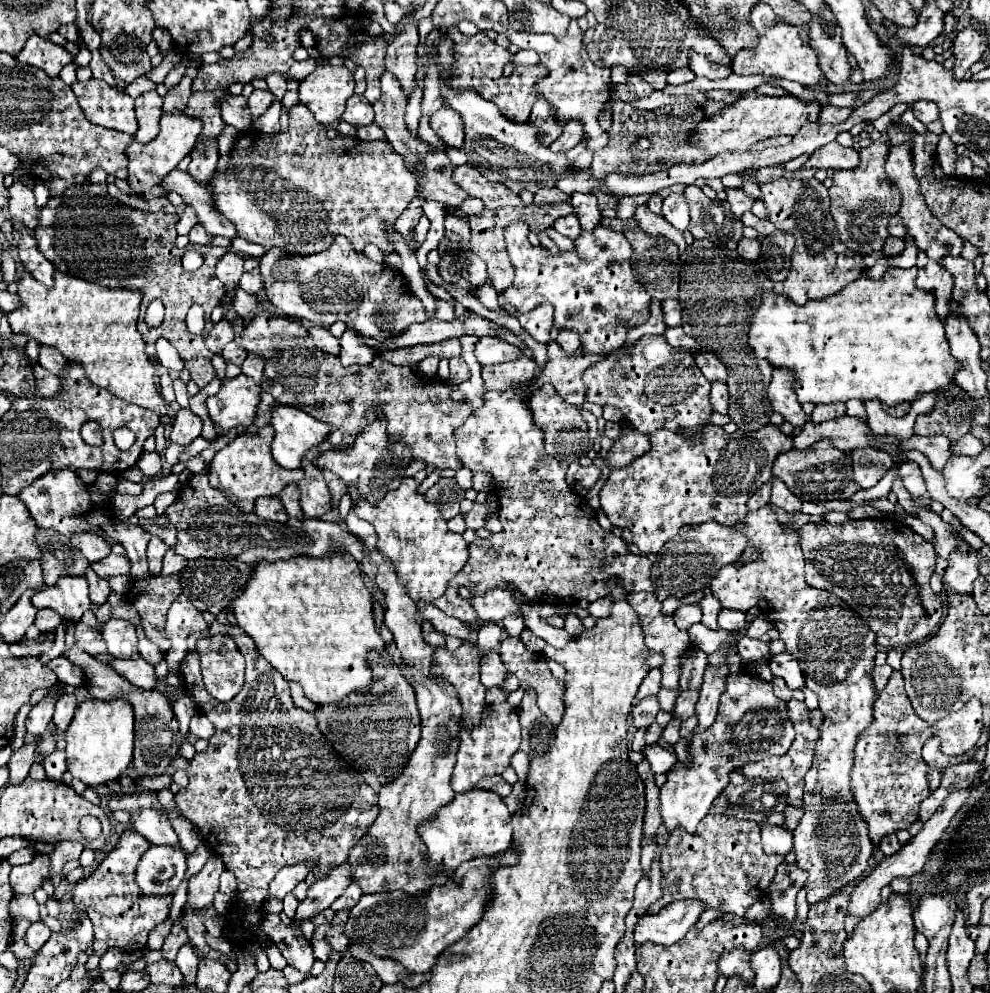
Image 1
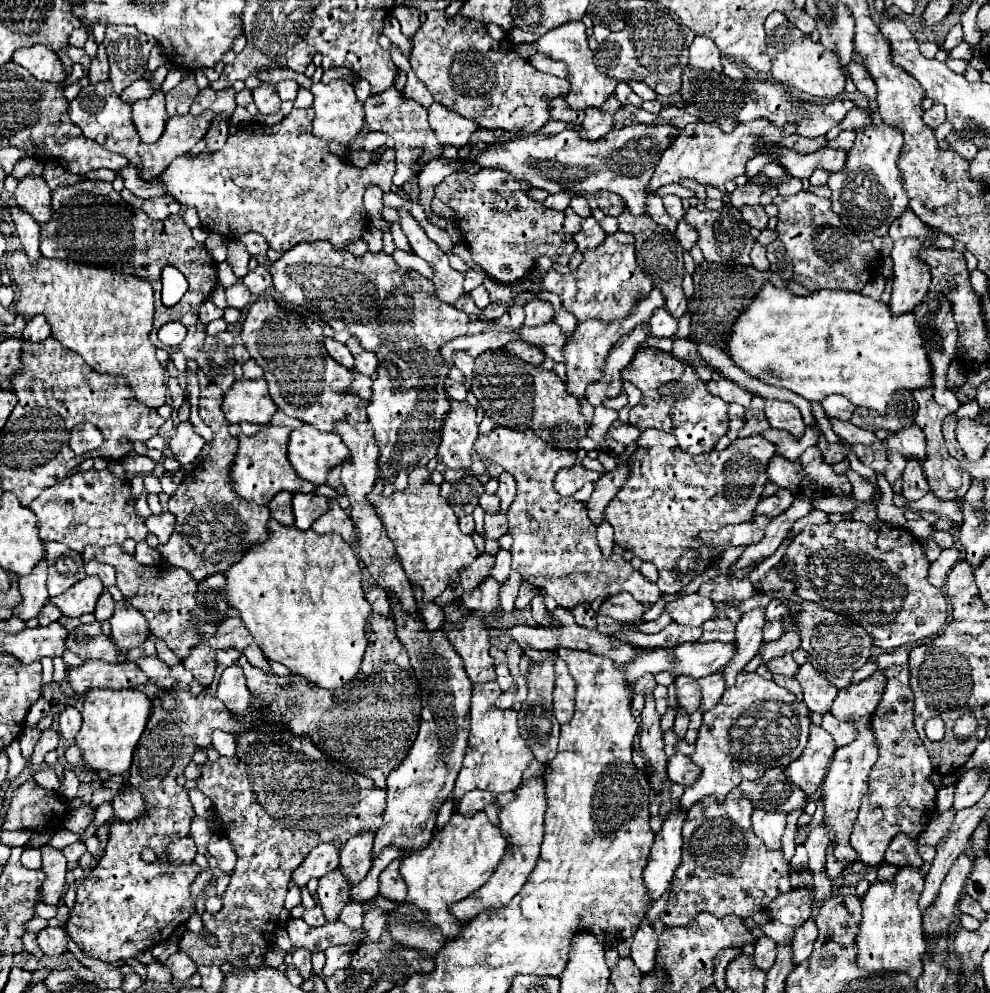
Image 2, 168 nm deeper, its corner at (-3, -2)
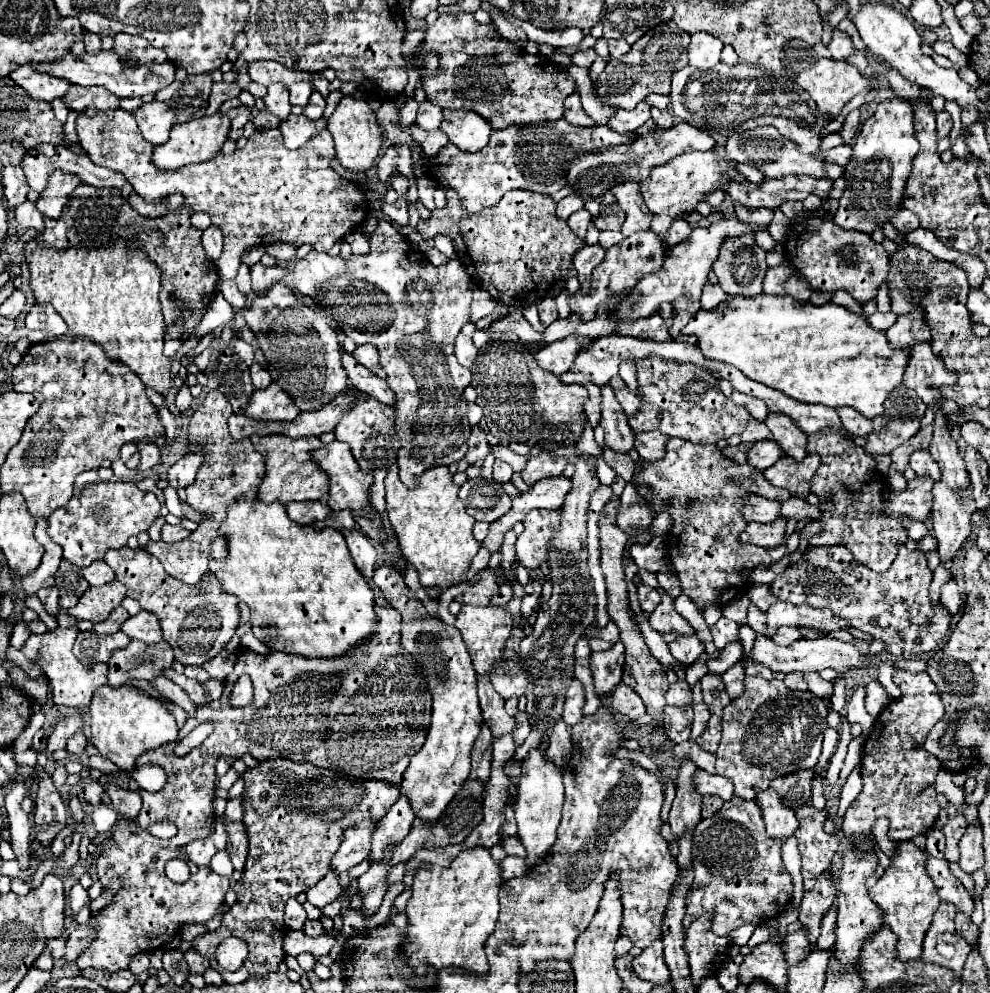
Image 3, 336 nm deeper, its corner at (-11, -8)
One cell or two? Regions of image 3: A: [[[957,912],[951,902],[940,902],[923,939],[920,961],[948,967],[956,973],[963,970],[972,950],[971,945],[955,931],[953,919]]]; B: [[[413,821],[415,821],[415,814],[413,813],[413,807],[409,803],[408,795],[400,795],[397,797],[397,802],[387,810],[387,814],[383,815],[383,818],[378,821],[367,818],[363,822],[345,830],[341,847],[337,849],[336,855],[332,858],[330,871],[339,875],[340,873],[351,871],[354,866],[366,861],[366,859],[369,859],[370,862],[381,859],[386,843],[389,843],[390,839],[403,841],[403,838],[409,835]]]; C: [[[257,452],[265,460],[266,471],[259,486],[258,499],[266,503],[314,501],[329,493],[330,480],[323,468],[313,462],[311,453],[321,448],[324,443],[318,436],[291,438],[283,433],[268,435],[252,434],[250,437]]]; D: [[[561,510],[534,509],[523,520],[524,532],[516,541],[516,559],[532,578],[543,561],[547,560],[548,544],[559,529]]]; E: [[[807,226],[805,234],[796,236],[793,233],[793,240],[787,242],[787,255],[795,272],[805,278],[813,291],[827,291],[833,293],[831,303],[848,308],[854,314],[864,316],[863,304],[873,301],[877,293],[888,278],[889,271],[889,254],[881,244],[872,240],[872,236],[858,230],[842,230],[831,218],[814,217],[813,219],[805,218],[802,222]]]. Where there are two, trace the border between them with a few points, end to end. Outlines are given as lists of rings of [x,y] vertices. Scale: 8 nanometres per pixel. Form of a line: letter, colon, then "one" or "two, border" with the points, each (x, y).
A: one
B: two, border (378, 820), (377, 828), (371, 837), (371, 851), (368, 854), (368, 858)
C: one
D: one
E: two, border (832, 292), (837, 289), (847, 291), (862, 305)

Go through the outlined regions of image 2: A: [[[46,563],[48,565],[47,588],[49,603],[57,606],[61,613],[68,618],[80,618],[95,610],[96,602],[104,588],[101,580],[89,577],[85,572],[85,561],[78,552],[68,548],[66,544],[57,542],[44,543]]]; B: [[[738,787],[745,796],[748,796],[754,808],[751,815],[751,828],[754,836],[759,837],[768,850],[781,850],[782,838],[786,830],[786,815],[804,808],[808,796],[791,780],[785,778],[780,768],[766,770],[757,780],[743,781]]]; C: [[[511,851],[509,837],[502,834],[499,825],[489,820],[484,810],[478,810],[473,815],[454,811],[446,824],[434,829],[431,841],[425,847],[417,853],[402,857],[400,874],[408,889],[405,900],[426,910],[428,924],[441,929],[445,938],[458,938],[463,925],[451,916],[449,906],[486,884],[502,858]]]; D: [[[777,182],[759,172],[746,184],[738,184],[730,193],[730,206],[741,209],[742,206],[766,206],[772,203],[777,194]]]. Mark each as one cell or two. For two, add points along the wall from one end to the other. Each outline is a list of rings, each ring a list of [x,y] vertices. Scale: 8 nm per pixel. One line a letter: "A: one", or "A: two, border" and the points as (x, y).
A: two, border (87, 576), (73, 583), (58, 595), (50, 597)
B: two, border (754, 809), (780, 810), (786, 814)
C: one
D: two, border (749, 182), (761, 186), (760, 204)

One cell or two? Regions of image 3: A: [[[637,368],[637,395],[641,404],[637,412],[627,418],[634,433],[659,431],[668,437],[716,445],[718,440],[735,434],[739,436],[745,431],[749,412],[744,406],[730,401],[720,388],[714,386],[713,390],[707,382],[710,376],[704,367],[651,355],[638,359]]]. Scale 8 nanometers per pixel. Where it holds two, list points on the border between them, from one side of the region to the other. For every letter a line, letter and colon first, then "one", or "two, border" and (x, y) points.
A: one

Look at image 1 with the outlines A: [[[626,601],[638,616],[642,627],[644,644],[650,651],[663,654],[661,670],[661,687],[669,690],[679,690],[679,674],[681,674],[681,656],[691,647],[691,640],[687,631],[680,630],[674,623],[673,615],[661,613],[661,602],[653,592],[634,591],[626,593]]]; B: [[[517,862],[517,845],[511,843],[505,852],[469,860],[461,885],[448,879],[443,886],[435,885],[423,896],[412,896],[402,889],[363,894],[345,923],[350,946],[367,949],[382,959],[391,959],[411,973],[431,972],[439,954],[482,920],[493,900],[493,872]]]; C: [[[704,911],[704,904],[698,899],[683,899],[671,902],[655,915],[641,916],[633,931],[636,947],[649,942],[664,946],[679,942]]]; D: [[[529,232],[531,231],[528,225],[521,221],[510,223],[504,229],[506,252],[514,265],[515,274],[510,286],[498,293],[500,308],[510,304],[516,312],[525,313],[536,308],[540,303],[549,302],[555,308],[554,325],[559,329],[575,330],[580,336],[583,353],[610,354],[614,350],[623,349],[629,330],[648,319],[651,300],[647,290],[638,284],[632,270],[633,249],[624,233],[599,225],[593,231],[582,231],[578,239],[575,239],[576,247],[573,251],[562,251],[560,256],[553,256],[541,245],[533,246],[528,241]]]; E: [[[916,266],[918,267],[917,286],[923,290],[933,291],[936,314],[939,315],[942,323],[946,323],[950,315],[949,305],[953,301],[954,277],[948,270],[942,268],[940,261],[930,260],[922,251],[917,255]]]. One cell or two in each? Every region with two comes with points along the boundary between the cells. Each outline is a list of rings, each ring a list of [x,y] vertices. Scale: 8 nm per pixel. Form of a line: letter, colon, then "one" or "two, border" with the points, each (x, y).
A: one
B: one
C: one
D: one
E: one

